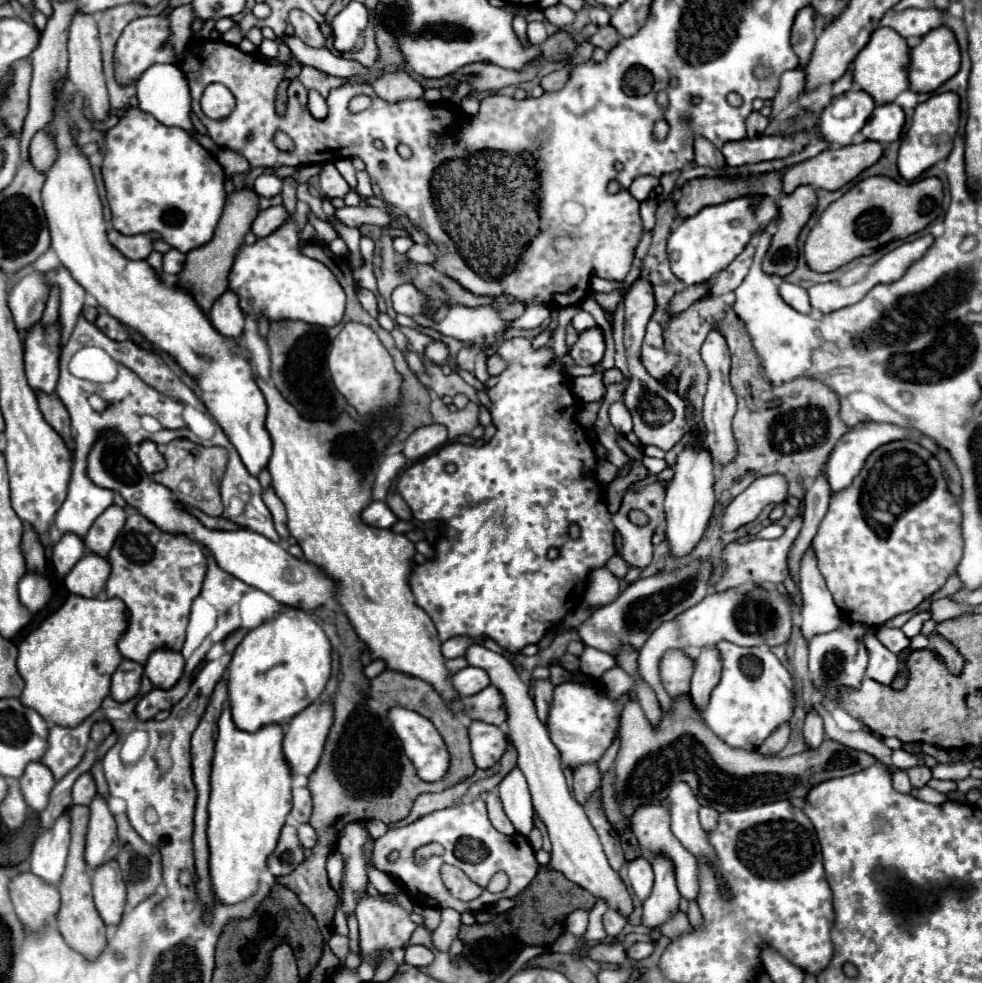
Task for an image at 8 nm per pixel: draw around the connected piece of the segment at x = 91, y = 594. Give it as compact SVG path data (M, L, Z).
M87 553L63 581L69 593L87 597L87 599L95 599L103 595L107 579L109 579L107 559Z

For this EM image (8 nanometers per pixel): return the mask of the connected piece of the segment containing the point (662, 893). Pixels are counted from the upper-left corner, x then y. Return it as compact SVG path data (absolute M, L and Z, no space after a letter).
M655 855L653 861L655 885L651 897L643 903L643 927L657 929L667 923L679 911L679 891L675 885L675 877L671 871L671 863L663 859L663 855Z

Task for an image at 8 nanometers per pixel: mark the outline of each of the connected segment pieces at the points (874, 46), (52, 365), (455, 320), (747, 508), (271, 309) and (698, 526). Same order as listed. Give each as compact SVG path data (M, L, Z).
M877 27L871 35L871 41L859 51L853 61L853 81L863 91L867 91L877 105L893 103L899 93L909 89L909 63L911 47L907 45L907 39L891 27Z
M37 323L35 327L31 327L29 335L25 337L25 375L33 391L41 391L47 395L55 393L59 381L59 327L57 325L41 327L41 323Z
M451 307L447 317L439 323L420 315L412 319L425 328L439 331L441 335L457 341L475 341L477 345L493 343L505 331L505 321L499 319L493 307Z
M765 475L755 479L733 503L725 509L723 529L735 531L759 517L767 505L779 505L787 499L787 479L783 475Z
M287 177L283 181L283 207L287 209L289 217L287 221L273 231L269 237L257 239L253 245L241 245L233 267L229 271L229 291L233 291L239 297L239 307L243 309L245 315L259 319L259 315L263 315L267 321L285 321L285 319L293 319L293 321L305 321L311 325L321 325L321 327L335 327L341 319L343 319L343 311L345 311L345 293L339 285L339 281L335 279L335 275L319 261L309 259L307 255L301 253L299 249L299 225L295 221L295 181L291 177Z
M689 447L679 455L677 463L673 465L673 471L675 475L667 483L667 495L665 495L665 515L667 515L665 541L673 557L687 557L701 541L713 513L715 465L711 463L711 455L707 451Z

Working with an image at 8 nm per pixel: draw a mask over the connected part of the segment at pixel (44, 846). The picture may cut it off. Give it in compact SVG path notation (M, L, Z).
M69 815L55 821L51 831L39 831L29 857L31 873L43 879L47 885L57 887L61 883L65 861L69 853Z

